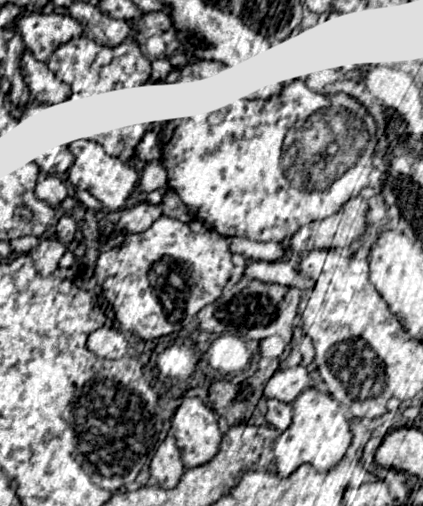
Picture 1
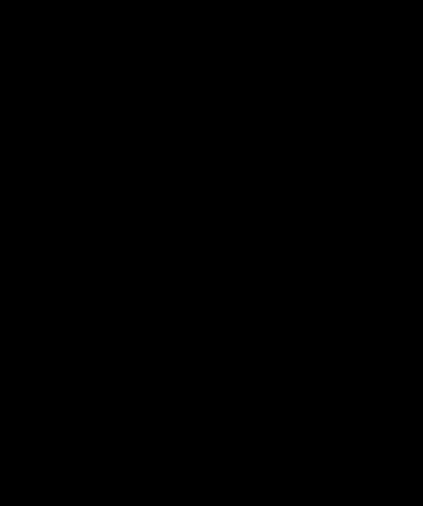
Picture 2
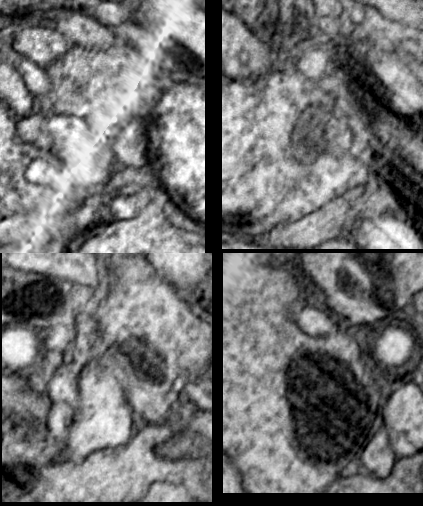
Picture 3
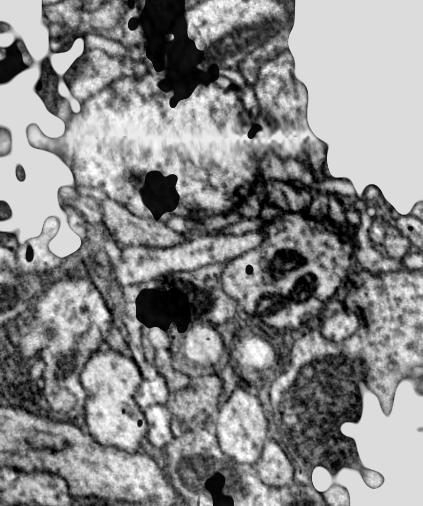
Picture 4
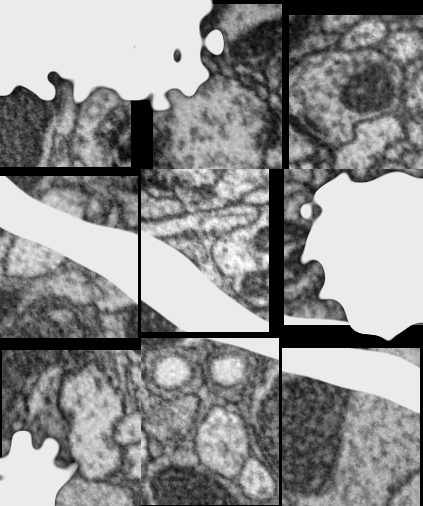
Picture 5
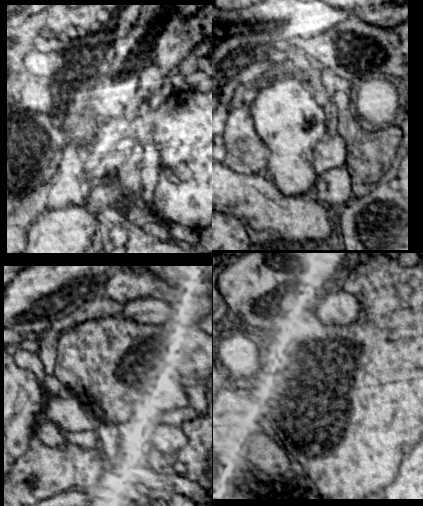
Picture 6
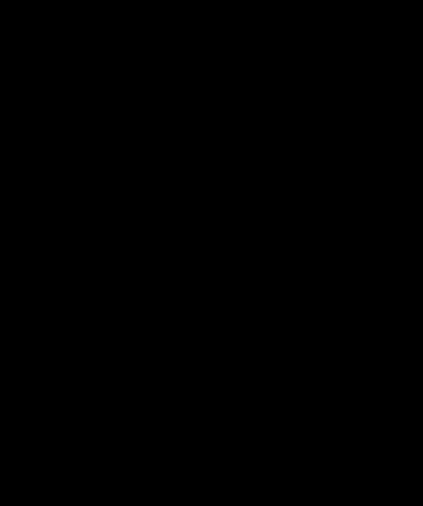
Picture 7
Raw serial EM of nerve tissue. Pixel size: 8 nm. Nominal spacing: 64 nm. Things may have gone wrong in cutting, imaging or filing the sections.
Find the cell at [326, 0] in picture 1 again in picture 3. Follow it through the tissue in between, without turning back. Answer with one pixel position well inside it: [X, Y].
[325, 4]

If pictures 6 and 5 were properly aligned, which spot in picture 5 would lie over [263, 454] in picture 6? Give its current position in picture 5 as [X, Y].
[252, 480]

